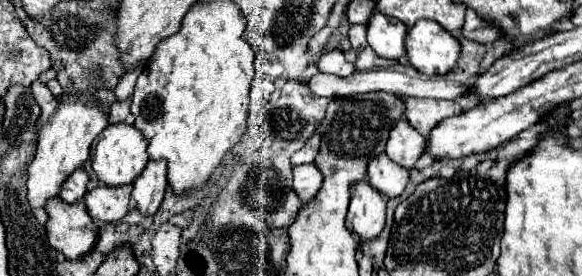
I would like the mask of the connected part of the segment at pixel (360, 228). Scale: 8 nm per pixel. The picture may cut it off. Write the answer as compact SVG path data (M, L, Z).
M360 180L352 188L348 222L360 242L370 242L380 236L386 220L386 200L368 180Z

